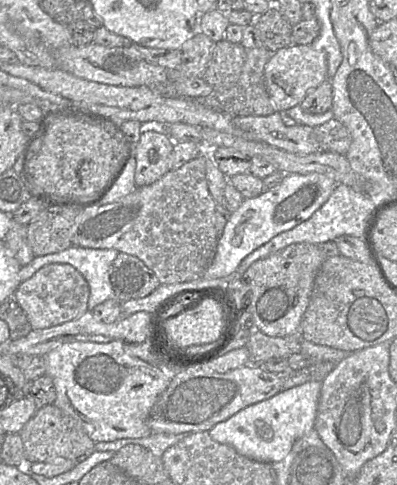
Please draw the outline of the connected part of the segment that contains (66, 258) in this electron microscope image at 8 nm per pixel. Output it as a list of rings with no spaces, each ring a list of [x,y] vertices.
[[[71,246],[61,252],[35,256],[30,263],[21,267],[18,274],[19,280],[26,281],[48,264],[69,264],[82,274],[89,285],[88,310],[92,311],[98,304],[115,298],[110,282],[110,273],[111,265],[118,253],[119,251],[115,249]]]

